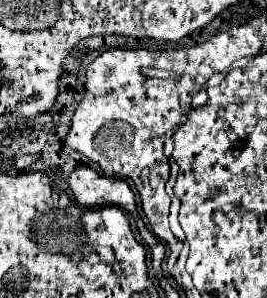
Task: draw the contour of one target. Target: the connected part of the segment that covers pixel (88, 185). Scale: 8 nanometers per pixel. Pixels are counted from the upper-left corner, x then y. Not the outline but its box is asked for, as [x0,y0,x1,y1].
[65,166,135,212]

